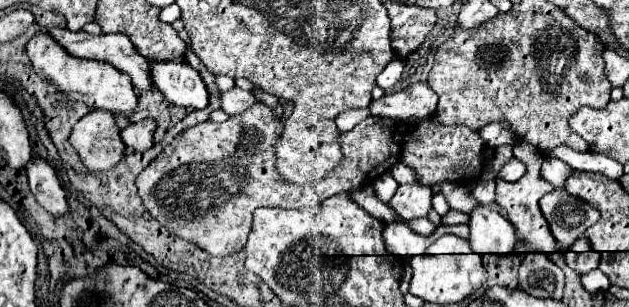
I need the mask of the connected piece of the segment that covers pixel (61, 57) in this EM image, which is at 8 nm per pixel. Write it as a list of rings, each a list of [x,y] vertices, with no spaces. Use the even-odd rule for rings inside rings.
[[[37,33],[29,43],[27,43],[27,55],[31,59],[33,69],[51,81],[61,93],[65,93],[69,99],[79,101],[87,95],[93,95],[93,109],[103,109],[113,113],[119,123],[129,123],[129,117],[137,111],[137,95],[133,93],[131,79],[117,71],[109,63],[99,63],[99,61],[89,61],[89,59],[75,59],[69,53],[65,53],[57,41],[51,39],[47,33]]]

